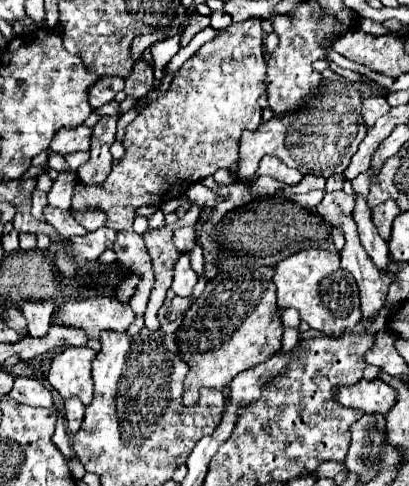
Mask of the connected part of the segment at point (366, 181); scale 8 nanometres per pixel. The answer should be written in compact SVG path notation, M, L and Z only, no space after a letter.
M371 168L367 170L367 172L363 172L363 174L359 174L351 184L353 184L353 190L355 190L355 194L363 194L363 196L367 196L369 194L369 186L371 186Z

